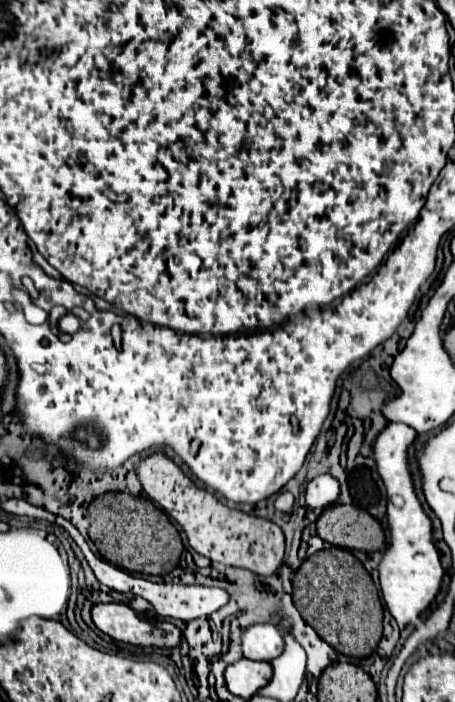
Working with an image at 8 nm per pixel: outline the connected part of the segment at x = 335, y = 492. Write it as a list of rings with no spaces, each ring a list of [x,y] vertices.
[[[320,475],[306,485],[306,503],[312,509],[326,509],[340,497],[340,483],[330,475]]]

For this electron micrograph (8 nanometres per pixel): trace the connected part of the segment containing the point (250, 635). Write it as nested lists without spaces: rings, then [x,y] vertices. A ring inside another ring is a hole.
[[[252,625],[242,635],[242,651],[252,661],[272,661],[284,651],[284,637],[270,625]]]

